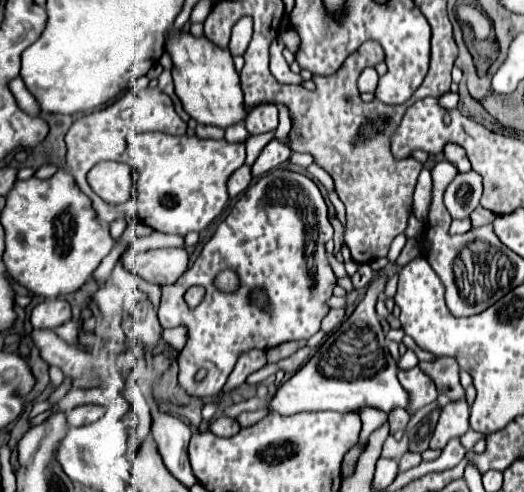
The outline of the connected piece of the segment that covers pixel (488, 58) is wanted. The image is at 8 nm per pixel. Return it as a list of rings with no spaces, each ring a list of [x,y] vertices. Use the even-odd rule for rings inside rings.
[[[462,24],[462,34],[464,34],[464,42],[476,62],[476,70],[478,70],[478,76],[484,76],[490,68],[490,64],[496,60],[496,54],[498,54],[498,44],[490,38],[490,40],[484,40],[479,42],[474,40],[472,30],[468,24]]]

